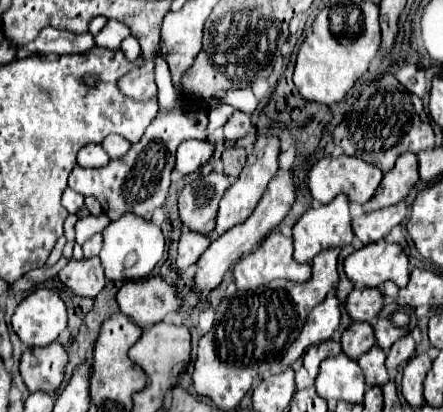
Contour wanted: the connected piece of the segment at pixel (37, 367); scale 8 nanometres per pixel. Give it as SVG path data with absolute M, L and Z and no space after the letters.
M53 341L53 345L45 347L31 347L25 349L21 355L21 377L27 389L55 393L65 377L67 365L67 351L61 343Z

